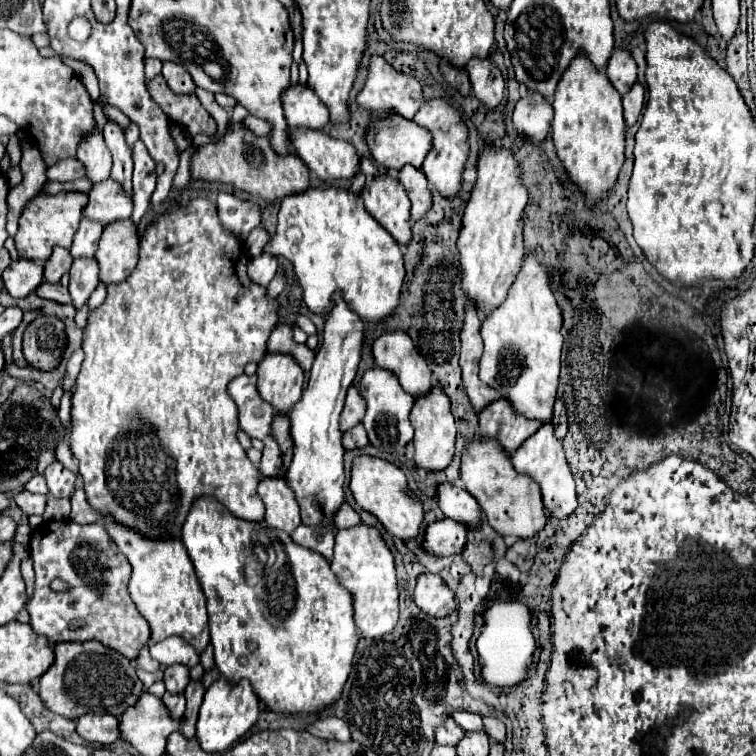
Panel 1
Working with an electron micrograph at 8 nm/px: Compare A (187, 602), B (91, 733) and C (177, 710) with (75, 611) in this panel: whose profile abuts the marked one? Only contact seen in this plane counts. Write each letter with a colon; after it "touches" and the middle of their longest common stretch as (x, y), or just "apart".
A: touches (129, 579)
B: apart
C: apart

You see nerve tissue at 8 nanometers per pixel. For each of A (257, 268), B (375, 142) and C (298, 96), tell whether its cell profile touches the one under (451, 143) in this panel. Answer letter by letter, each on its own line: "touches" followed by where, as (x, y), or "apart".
A: apart
B: touches (431, 139)
C: apart

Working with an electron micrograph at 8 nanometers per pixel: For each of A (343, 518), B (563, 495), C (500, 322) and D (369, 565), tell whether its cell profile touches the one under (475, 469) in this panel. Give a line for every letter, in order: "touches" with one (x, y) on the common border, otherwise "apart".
A: apart
B: touches (534, 481)
C: apart
D: apart

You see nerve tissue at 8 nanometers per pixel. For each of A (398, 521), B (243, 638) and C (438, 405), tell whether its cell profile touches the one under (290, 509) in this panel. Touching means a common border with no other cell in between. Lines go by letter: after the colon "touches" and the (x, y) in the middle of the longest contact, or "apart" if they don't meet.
A: apart
B: touches (276, 528)
C: apart

